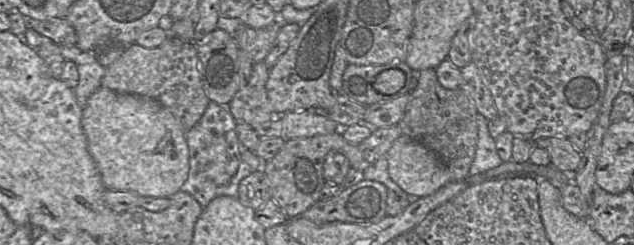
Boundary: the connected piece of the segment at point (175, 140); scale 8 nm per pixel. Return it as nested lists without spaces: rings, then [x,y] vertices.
[[[100,87],[82,108],[81,124],[87,137],[88,151],[100,172],[105,189],[165,198],[180,191],[188,179],[190,164],[186,132],[181,129],[174,115],[158,101]]]

